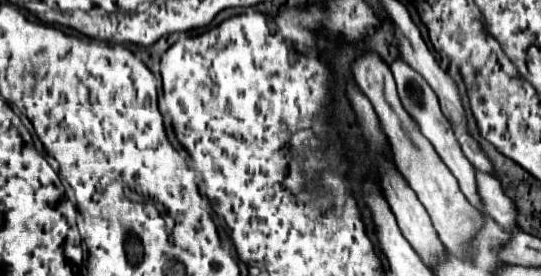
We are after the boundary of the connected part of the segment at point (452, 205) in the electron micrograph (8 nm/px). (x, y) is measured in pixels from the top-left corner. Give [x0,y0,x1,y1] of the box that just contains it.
[351,52,481,254]

